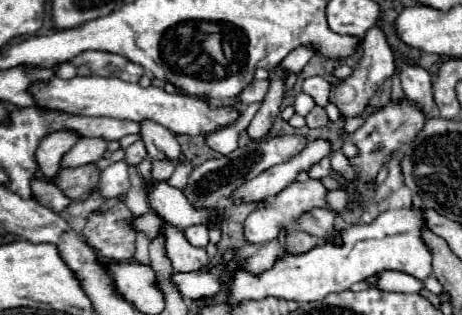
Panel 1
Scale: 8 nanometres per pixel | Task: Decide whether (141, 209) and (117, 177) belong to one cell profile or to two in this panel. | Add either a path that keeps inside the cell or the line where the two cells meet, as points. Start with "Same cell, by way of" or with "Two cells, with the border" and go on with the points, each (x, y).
Two cells, with the border (123, 199), (123, 197), (127, 194), (127, 191), (129, 191), (130, 189), (128, 166)

